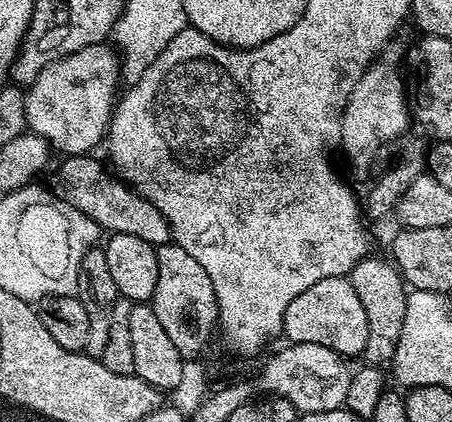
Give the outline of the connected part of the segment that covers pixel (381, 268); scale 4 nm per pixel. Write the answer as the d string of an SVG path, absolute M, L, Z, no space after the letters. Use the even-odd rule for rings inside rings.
M387 257L384 258L363 258L358 264L354 264L354 268L346 276L362 304L362 312L366 312L368 335L362 355L363 361L369 366L379 368L391 363L398 348L398 340L402 336L402 320L406 320L406 300L409 296L404 277Z

